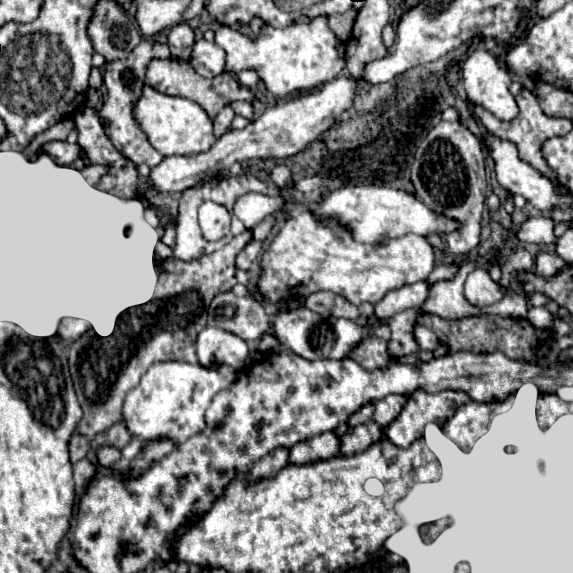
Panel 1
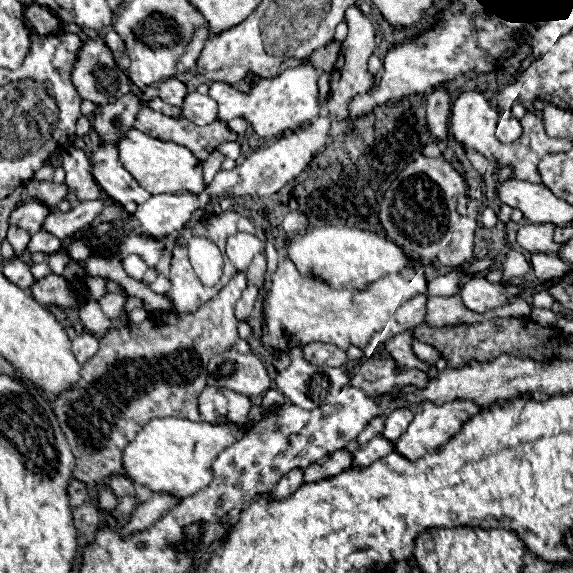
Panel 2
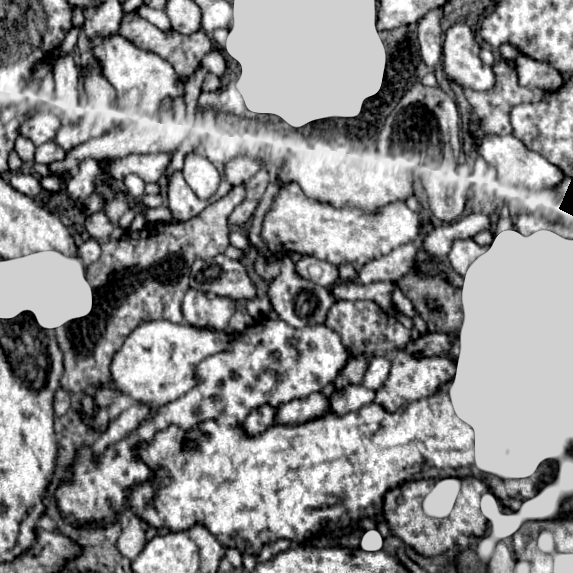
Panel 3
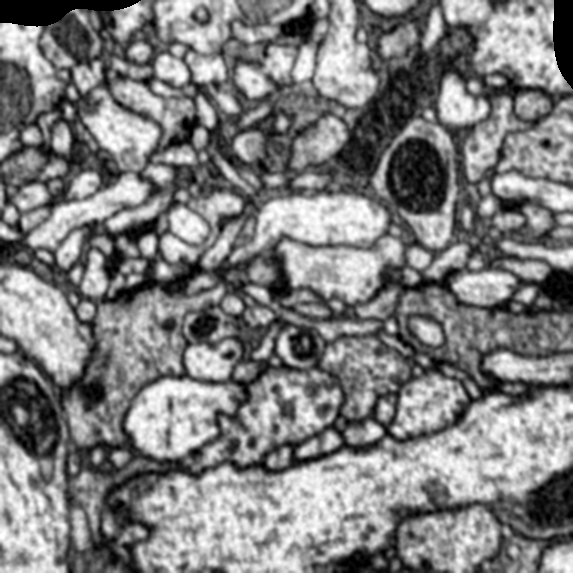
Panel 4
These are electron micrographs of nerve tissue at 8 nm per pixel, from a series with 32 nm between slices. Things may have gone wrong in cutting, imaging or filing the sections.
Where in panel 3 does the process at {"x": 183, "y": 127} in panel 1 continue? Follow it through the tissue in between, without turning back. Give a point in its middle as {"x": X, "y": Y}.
{"x": 142, "y": 80}

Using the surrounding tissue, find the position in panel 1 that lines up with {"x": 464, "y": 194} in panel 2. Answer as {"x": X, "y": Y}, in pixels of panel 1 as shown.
{"x": 483, "y": 159}

